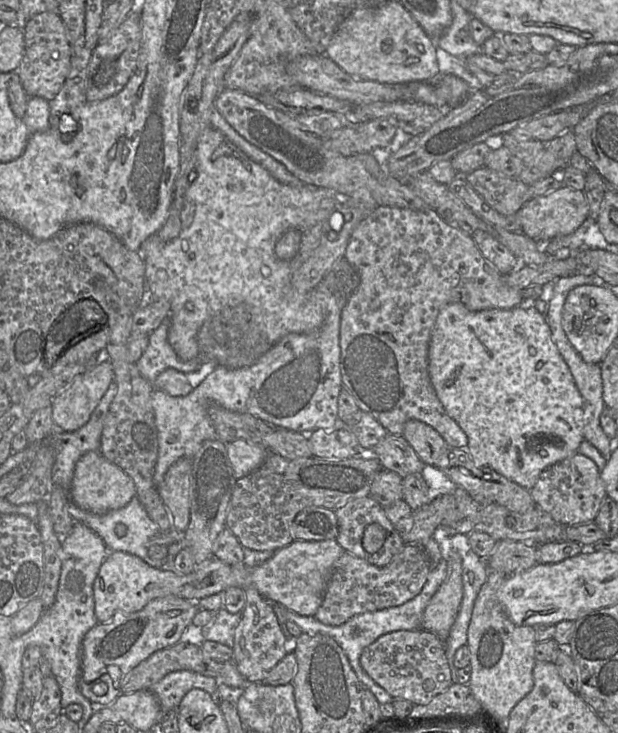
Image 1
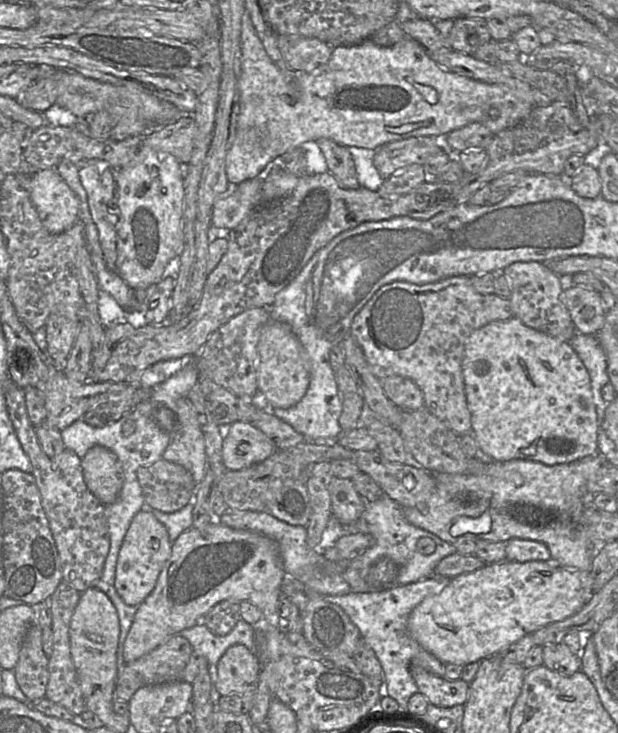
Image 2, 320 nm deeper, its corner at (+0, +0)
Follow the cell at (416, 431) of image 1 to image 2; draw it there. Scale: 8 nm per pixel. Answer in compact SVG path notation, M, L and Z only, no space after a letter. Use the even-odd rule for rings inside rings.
M388 376L382 380L382 386L389 400L400 409L415 411L424 407L423 394L411 379Z

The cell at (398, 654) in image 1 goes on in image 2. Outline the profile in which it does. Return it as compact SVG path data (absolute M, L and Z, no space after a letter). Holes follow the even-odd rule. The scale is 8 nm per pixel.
M413 663L409 665L409 672L417 685L418 692L423 694L430 704L453 707L466 703L470 684L464 680L448 680Z

